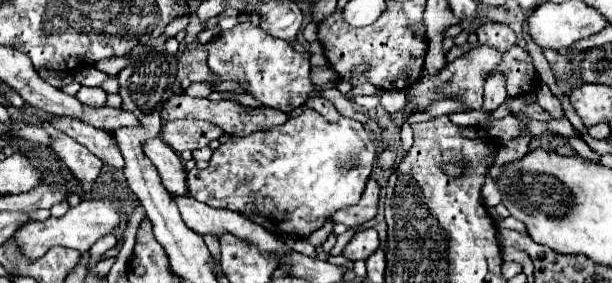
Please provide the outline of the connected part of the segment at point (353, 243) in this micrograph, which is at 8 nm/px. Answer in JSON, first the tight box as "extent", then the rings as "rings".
{"extent":[344,228,378,260],"rings":[[[368,228],[354,234],[354,238],[344,248],[344,256],[348,260],[366,260],[368,256],[372,256],[372,252],[378,250],[378,246],[378,232],[374,228]]]}

